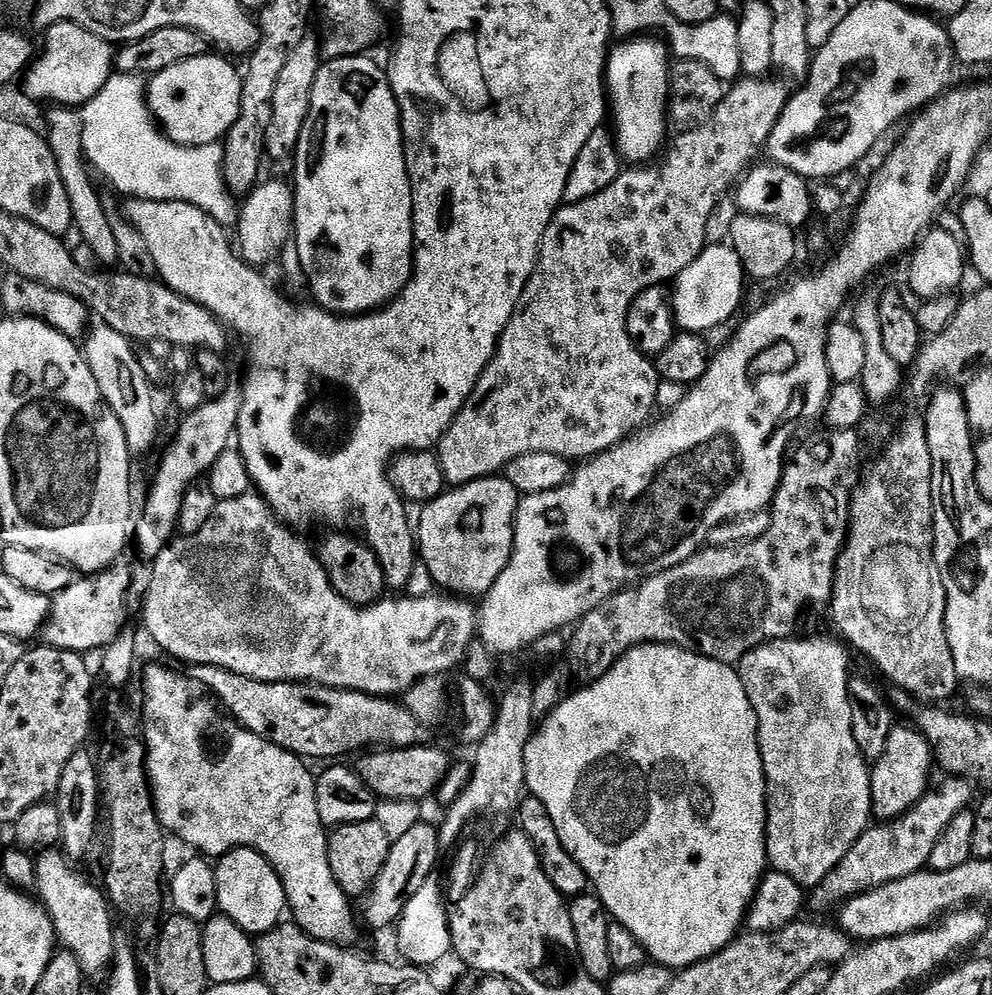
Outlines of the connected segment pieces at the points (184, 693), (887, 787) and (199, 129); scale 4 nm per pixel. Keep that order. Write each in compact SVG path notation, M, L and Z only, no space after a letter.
M148 668L144 672L144 744L148 747L148 782L152 785L152 801L156 807L156 813L165 833L177 836L184 844L197 848L197 853L208 858L219 858L236 848L253 848L254 851L263 854L274 866L278 878L288 895L288 908L291 919L306 934L310 934L316 940L325 940L328 944L339 944L341 946L351 945L356 936L356 920L352 917L353 901L338 886L334 878L334 870L330 870L330 858L328 857L329 833L324 827L322 818L318 818L318 798L316 797L316 776L307 768L301 757L288 752L282 746L278 746L273 740L262 738L250 730L241 726L233 716L223 711L215 699L207 695L200 696L201 689L195 680L187 675L179 676L176 672L167 672L164 668Z
M900 722L890 730L890 739L886 741L886 754L878 758L870 768L872 774L872 815L877 821L897 820L930 791L928 779L934 769L934 757L930 742L916 727Z
M220 54L212 55L186 58L186 62L162 70L146 84L148 108L156 123L165 136L187 148L221 143L240 113L244 85L241 73L236 73L231 59Z

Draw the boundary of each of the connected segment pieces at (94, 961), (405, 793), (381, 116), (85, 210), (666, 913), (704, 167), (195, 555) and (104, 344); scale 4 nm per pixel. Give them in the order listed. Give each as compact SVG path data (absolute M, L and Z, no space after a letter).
M44 850L35 857L35 891L54 922L56 939L63 951L74 954L82 966L85 977L99 972L107 973L116 950L117 929L112 929L113 909L103 891L100 892L80 872L75 872L73 861L60 850Z
M425 742L415 744L412 748L385 747L383 750L372 750L361 755L361 760L355 761L354 767L362 782L366 782L368 789L381 801L424 802L427 796L435 797L439 793L440 784L450 767L447 754L440 748L431 748L430 745L431 743Z
M367 55L347 56L346 58L338 58L337 60L329 60L321 63L318 70L318 78L314 82L314 94L310 102L310 114L304 121L304 129L302 130L302 138L300 139L300 147L294 157L294 165L296 164L296 180L294 179L294 191L296 193L296 223L294 225L294 247L298 250L298 258L302 262L303 279L308 279L308 284L312 287L311 299L315 301L319 307L325 308L328 312L343 314L345 316L354 316L357 314L367 314L377 311L384 307L385 304L392 303L399 296L400 292L405 288L412 278L414 271L414 237L412 235L412 183L408 177L408 167L406 166L406 158L404 157L404 135L400 129L400 107L392 93L392 84L388 80L387 71L383 67L379 68L374 61L368 60Z
M52 106L47 109L46 117L46 139L54 154L54 162L58 162L58 174L62 174L66 198L70 198L75 231L80 231L79 239L95 251L101 265L115 265L118 261L118 246L114 243L114 230L110 226L110 218L106 218L106 210L102 210L102 192L96 189L96 184L92 181L93 173L86 163L84 122L81 113L68 106Z
M639 644L636 648L631 648L629 652L624 653L619 660L615 661L603 673L601 680L596 680L593 684L588 684L585 688L577 687L569 696L548 715L546 719L533 731L530 742L526 746L526 770L524 771L524 782L527 791L540 799L550 810L550 818L554 818L554 827L558 830L558 838L562 838L562 846L586 870L588 883L594 889L595 895L599 896L600 901L604 903L604 909L608 911L609 917L615 923L626 926L638 942L647 950L649 957L657 964L664 964L673 970L688 968L692 964L702 962L714 954L718 954L737 936L741 935L742 929L746 924L748 908L756 897L756 891L760 881L764 879L769 871L768 851L766 850L766 818L768 817L768 791L766 790L766 774L762 766L762 754L758 746L758 714L754 714L754 706L750 706L750 698L746 694L746 686L742 686L742 678L739 671L731 664L723 664L717 660L711 660L705 656L699 656L696 652L687 652L684 648L677 648L674 644Z
M744 76L737 79L725 91L722 102L718 102L718 110L710 114L710 122L706 122L700 128L681 131L680 137L676 141L673 139L667 145L663 155L655 162L648 162L643 166L625 167L620 176L614 178L614 182L610 182L606 190L602 190L602 194L594 194L594 198L586 198L586 202L564 204L557 210L540 243L540 256L536 259L536 271L528 279L528 285L520 299L520 307L512 315L512 321L500 336L500 344L496 348L494 358L486 366L486 370L480 376L480 381L476 383L476 389L472 391L470 398L462 406L462 410L454 418L454 422L448 427L444 437L438 442L440 465L444 471L445 481L449 485L459 486L475 480L495 477L503 473L504 467L514 462L514 458L522 458L522 454L558 454L573 462L581 458L600 456L621 444L629 436L639 433L649 423L648 415L656 408L656 395L661 378L656 373L655 363L640 353L626 330L628 311L634 298L638 298L642 290L650 290L650 286L667 285L675 281L676 277L682 274L682 270L690 266L690 262L700 257L701 252L709 243L708 223L711 222L720 199L728 191L729 195L737 181L761 159L762 153L768 147L770 134L774 126L778 126L778 118L782 118L782 110L789 102L789 85L783 79L772 79L762 76Z
M249 494L242 498L230 498L229 500L221 500L214 510L213 517L210 518L206 526L202 527L198 533L193 536L181 535L179 538L173 539L168 547L162 550L162 554L156 556L152 561L152 581L148 584L148 593L144 596L144 628L150 635L156 639L156 644L164 652L169 652L176 660L185 660L188 666L195 666L197 664L209 664L215 668L225 668L234 674L242 674L246 678L254 678L262 682L270 682L271 684L287 684L289 682L311 682L314 684L322 684L326 688L344 688L348 692L364 692L367 696L383 696L385 698L396 698L408 691L409 688L414 687L418 681L426 679L427 676L438 676L441 674L451 673L453 670L459 669L464 663L465 656L468 655L469 648L473 647L474 641L478 636L478 612L475 607L471 608L469 601L464 598L457 598L452 594L433 594L430 596L423 596L422 598L414 598L410 595L405 595L404 600L388 600L389 598L381 599L379 602L371 606L357 606L346 602L346 598L342 598L342 594L338 594L338 590L334 590L334 586L330 582L330 578L326 574L326 570L321 566L317 553L312 552L299 540L297 533L289 528L284 521L276 517L272 507L265 502L264 497L259 494Z
M103 326L93 327L82 344L84 360L90 366L90 374L94 374L94 382L98 382L104 402L110 406L118 422L122 422L129 452L140 458L155 446L160 420L156 417L156 400L152 397L148 376L132 348L135 348L133 341L118 334L118 330Z

